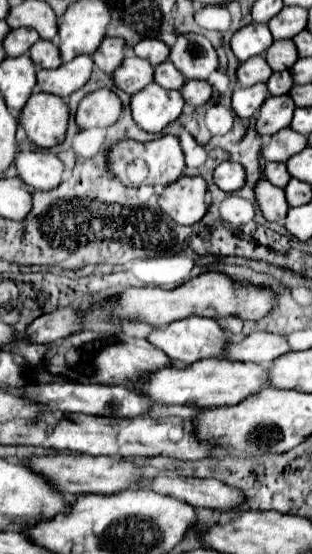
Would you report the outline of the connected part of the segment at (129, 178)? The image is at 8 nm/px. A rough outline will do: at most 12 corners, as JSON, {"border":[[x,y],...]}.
{"border":[[171,134],[109,148],[107,172],[127,188],[171,184],[185,168]]}

